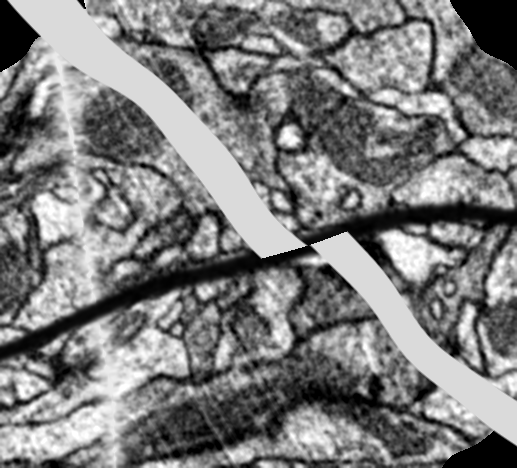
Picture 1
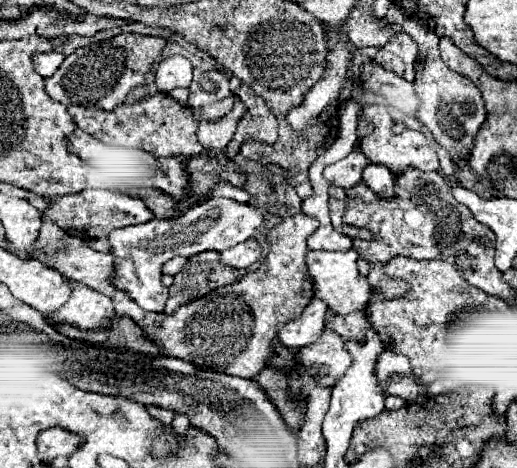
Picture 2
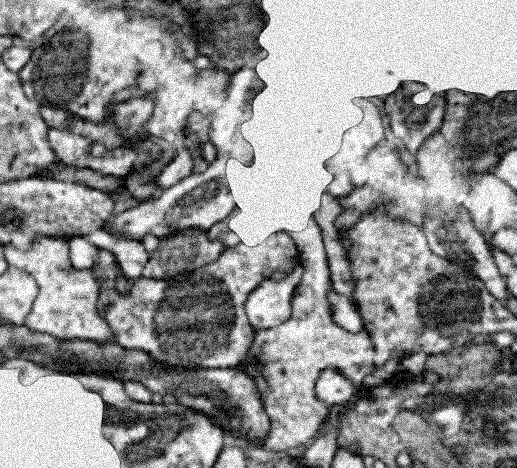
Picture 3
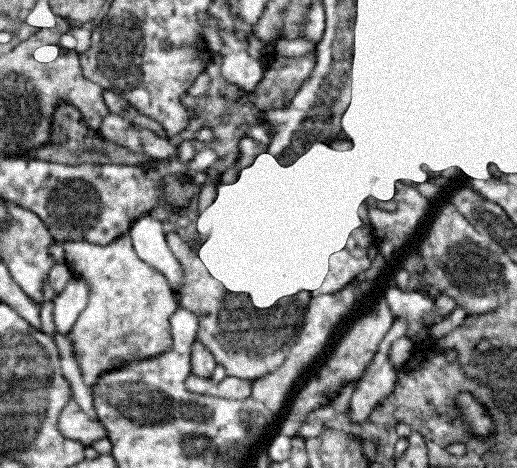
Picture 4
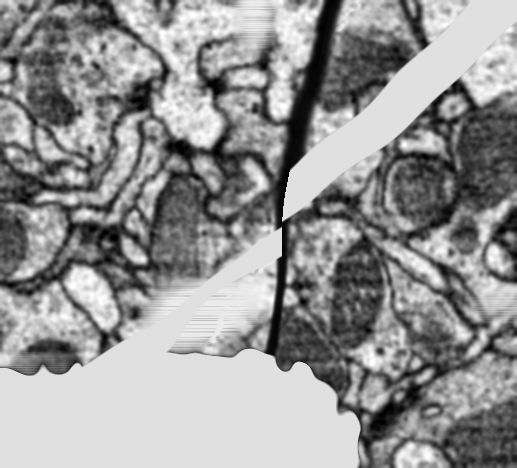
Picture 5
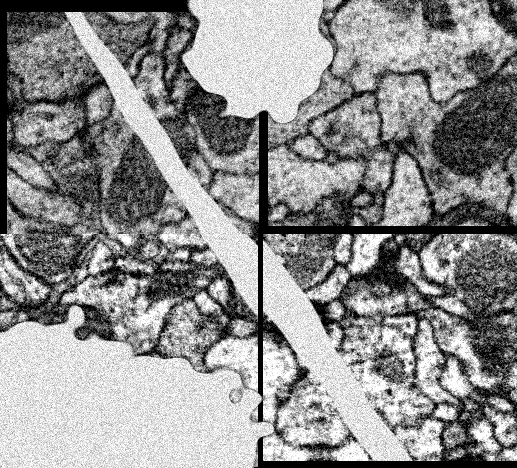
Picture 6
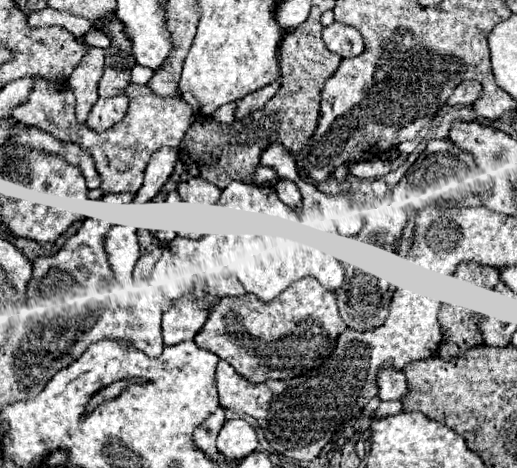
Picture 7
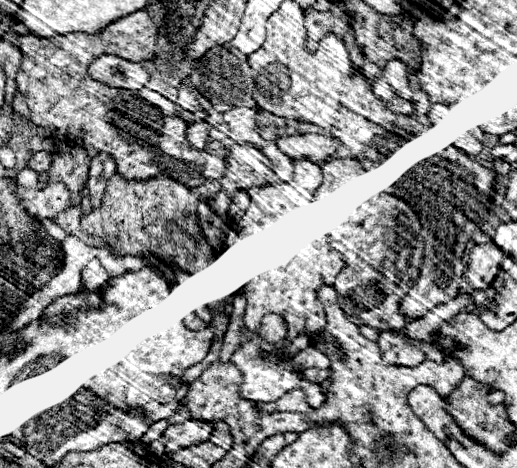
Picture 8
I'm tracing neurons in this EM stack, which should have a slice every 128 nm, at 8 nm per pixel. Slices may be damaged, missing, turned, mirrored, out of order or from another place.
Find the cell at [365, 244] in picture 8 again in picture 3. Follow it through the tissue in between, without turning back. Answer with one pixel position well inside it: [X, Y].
[284, 361]

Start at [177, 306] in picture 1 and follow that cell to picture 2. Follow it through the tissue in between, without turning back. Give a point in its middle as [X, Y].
[174, 266]

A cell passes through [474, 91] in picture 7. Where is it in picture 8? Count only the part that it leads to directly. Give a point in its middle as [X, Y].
[117, 72]

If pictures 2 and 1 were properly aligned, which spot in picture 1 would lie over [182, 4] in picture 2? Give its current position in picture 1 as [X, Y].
[12, 147]

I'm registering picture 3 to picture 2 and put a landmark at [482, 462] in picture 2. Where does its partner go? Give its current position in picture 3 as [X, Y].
[468, 435]

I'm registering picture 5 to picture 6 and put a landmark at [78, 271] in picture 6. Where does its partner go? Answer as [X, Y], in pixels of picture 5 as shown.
[378, 182]

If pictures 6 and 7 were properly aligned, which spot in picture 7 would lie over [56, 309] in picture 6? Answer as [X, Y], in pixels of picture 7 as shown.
[434, 107]

